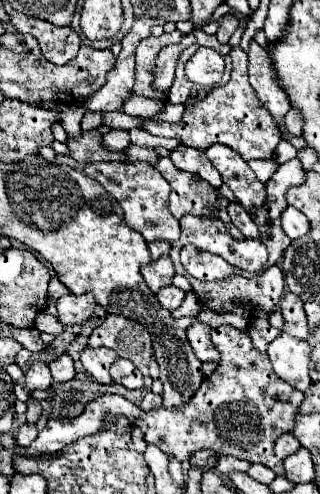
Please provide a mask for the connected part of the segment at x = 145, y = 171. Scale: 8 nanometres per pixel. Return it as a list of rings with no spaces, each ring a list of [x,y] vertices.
[[[94,161],[82,167],[82,173],[96,179],[124,209],[124,219],[130,229],[142,233],[146,241],[168,241],[174,243],[180,237],[180,223],[168,211],[170,185],[160,173],[150,165],[128,165],[120,161]]]

